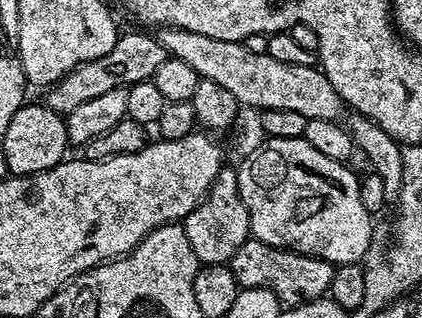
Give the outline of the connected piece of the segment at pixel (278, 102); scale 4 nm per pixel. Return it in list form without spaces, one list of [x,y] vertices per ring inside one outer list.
[[[161,26],[156,33],[169,56],[180,58],[184,63],[198,71],[201,79],[210,83],[218,83],[226,87],[230,95],[242,107],[248,105],[255,111],[277,109],[278,111],[298,111],[298,115],[306,115],[308,119],[330,119],[340,121],[346,113],[344,100],[334,91],[334,83],[326,79],[323,68],[311,65],[298,67],[290,63],[282,63],[278,59],[270,59],[270,55],[254,55],[254,51],[246,51],[239,41],[226,39],[210,39],[210,35],[198,35],[194,31],[182,28]]]

